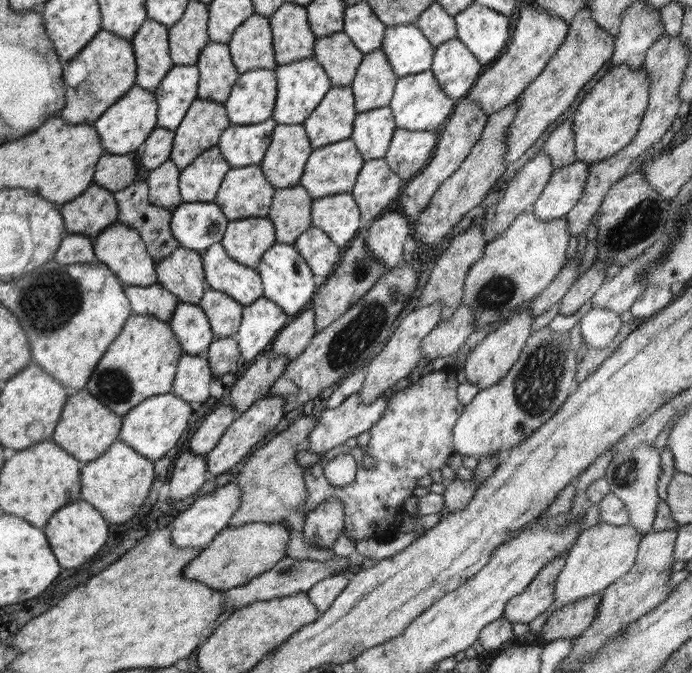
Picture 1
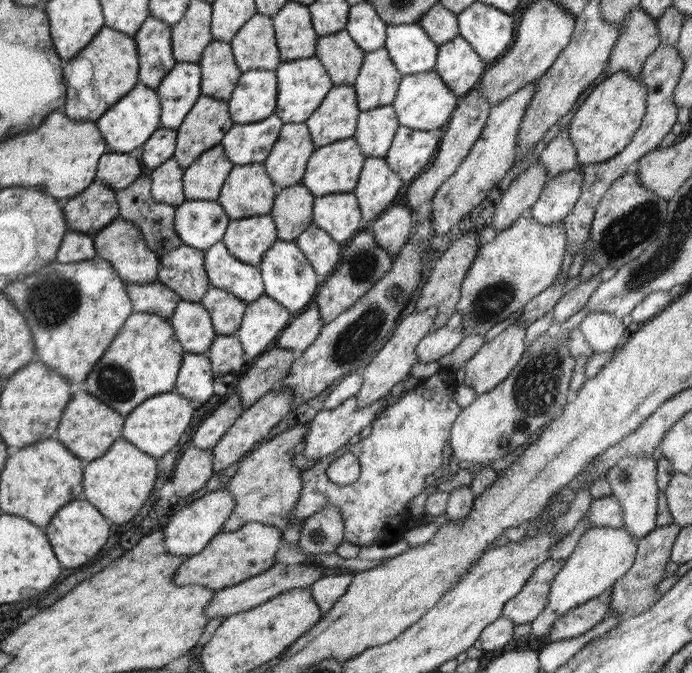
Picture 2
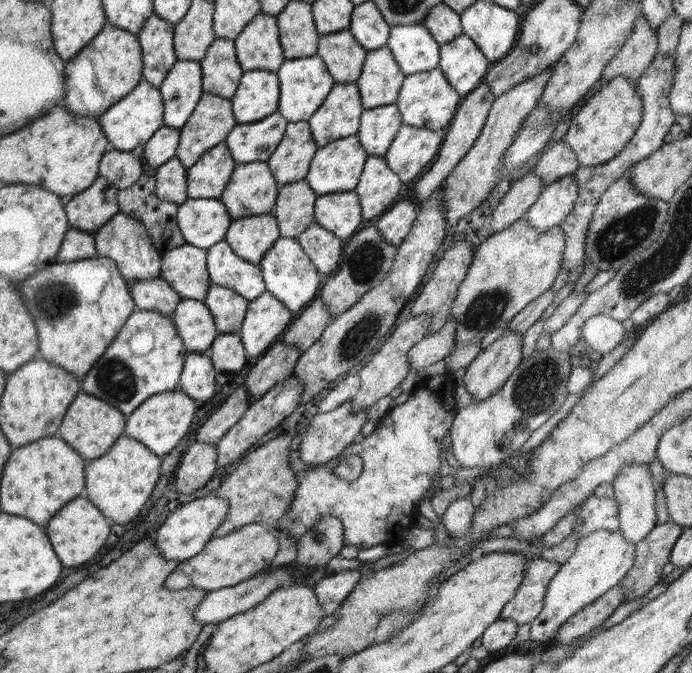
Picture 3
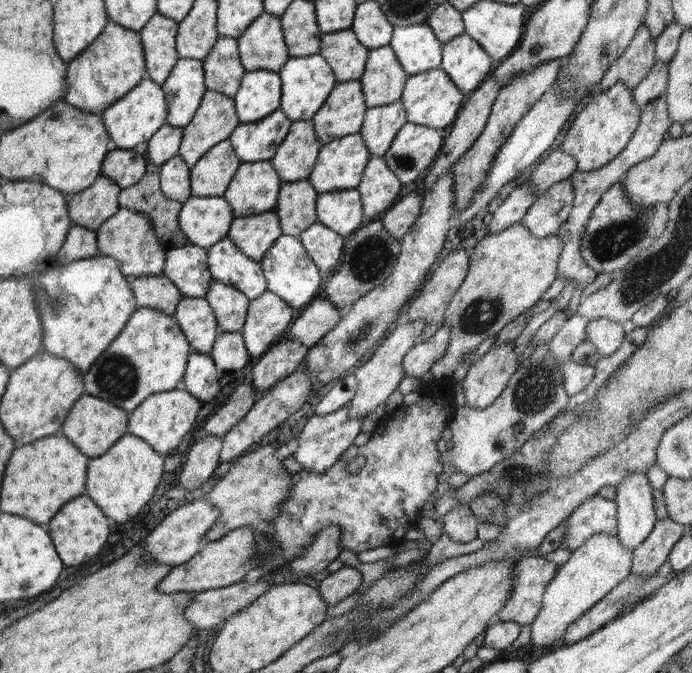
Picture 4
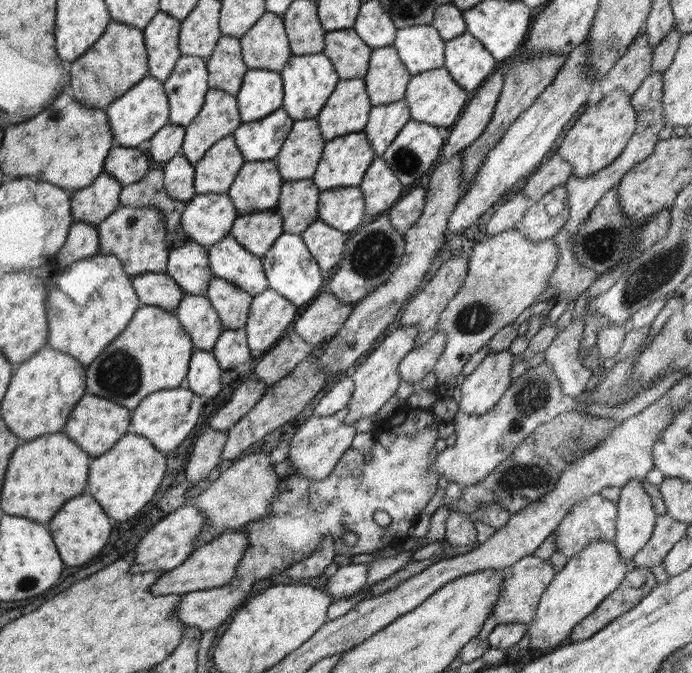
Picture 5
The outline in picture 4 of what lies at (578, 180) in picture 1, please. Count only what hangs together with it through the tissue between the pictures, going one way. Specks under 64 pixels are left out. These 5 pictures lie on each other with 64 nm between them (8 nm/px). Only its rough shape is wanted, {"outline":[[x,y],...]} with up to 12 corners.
{"outline":[[570,179],[535,199],[521,222],[538,238],[556,235],[574,197]]}

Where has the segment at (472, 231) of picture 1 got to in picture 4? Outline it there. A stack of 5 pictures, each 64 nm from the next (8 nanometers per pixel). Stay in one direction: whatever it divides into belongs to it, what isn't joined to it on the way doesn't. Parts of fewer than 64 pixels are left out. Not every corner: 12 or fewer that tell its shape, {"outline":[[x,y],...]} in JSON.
{"outline":[[454,250],[431,271],[408,309],[422,319],[418,343],[444,326],[454,293],[469,271],[465,250]]}

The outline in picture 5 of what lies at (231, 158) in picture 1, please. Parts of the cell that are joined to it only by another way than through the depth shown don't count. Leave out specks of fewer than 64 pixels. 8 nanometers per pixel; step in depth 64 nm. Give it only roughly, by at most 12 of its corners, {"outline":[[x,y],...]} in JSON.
{"outline":[[280,108],[233,135],[244,160],[274,160],[294,122]]}

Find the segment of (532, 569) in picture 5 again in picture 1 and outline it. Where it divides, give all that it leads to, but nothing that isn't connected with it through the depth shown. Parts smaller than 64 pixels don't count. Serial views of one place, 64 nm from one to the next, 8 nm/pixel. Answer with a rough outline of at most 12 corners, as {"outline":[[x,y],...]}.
{"outline":[[562,556],[508,601],[503,617],[528,624],[554,603]]}

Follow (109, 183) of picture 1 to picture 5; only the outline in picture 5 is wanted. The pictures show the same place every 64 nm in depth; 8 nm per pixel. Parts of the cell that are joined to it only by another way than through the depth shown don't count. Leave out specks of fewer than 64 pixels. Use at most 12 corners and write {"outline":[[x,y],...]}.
{"outline":[[114,146],[104,171],[121,186],[138,182],[150,168],[138,147]]}

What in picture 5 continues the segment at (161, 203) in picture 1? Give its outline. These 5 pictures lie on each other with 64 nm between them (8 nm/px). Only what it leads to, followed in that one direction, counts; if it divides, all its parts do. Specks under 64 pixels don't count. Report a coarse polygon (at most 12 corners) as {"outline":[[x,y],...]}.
{"outline":[[176,153],[162,171],[170,198],[188,202],[196,195],[195,170]]}

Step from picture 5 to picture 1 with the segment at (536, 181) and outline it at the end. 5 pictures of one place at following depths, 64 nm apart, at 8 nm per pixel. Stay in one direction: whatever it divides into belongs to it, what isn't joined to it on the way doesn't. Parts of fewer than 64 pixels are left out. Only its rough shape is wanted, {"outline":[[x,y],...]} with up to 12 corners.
{"outline":[[572,120],[552,132],[542,147],[558,170],[577,160]]}

